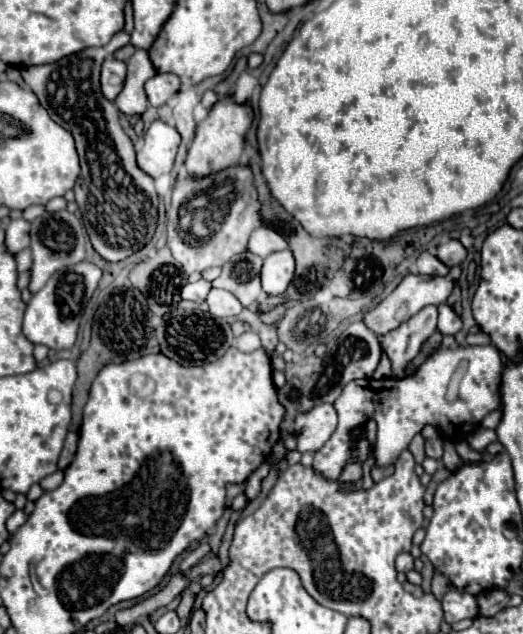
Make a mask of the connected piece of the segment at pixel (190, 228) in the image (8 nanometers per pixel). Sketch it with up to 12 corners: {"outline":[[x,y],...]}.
{"outline":[[250,166],[174,184],[168,248],[224,266],[262,226]]}

